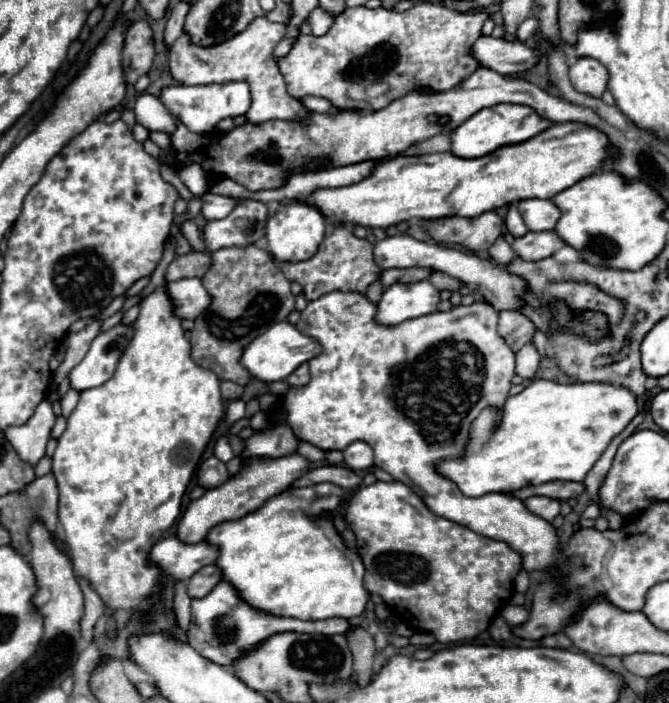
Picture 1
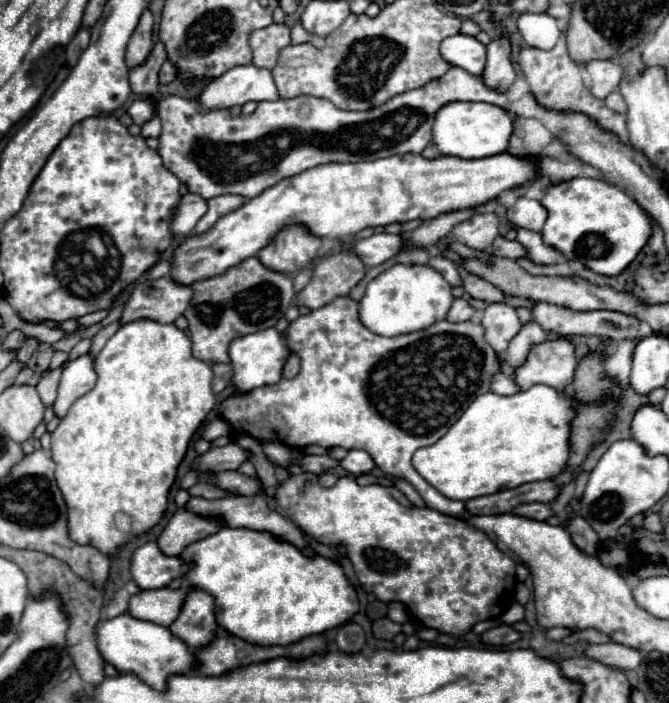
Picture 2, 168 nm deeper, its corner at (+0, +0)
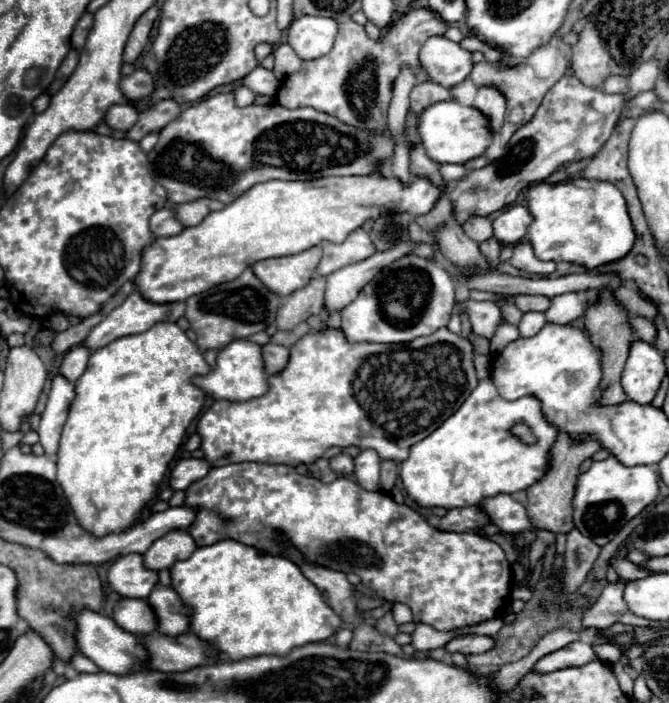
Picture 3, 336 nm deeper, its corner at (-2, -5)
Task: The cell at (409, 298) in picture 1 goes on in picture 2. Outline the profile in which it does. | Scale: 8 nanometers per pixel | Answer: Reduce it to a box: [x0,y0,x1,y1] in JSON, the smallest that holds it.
[358,263,454,337]

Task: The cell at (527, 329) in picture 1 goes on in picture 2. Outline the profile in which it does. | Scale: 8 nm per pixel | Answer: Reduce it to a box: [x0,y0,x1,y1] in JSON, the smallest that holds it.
[480,303,522,353]

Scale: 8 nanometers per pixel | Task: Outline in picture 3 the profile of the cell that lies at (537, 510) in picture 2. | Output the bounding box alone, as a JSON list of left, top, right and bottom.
[480,494,532,534]

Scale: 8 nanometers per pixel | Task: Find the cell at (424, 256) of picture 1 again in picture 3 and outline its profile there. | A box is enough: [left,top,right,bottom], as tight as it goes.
[316,228,376,276]

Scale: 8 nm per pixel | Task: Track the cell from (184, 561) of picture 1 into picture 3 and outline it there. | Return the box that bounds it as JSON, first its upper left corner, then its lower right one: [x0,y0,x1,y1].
[108,554,158,598]

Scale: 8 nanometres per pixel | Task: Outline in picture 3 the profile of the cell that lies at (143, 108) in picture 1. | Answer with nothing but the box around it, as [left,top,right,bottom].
[106,104,138,130]

